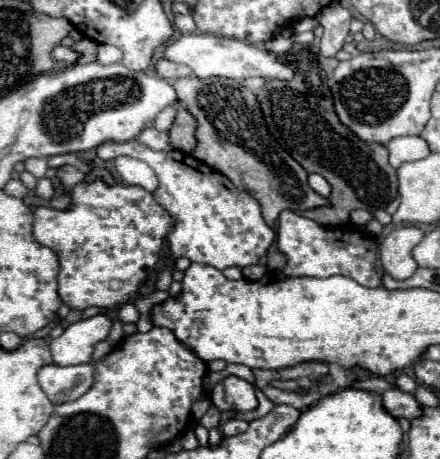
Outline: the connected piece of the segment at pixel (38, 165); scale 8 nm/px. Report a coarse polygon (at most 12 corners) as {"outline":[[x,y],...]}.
{"outline":[[41,157],[23,161],[35,179],[45,177],[47,161]]}

